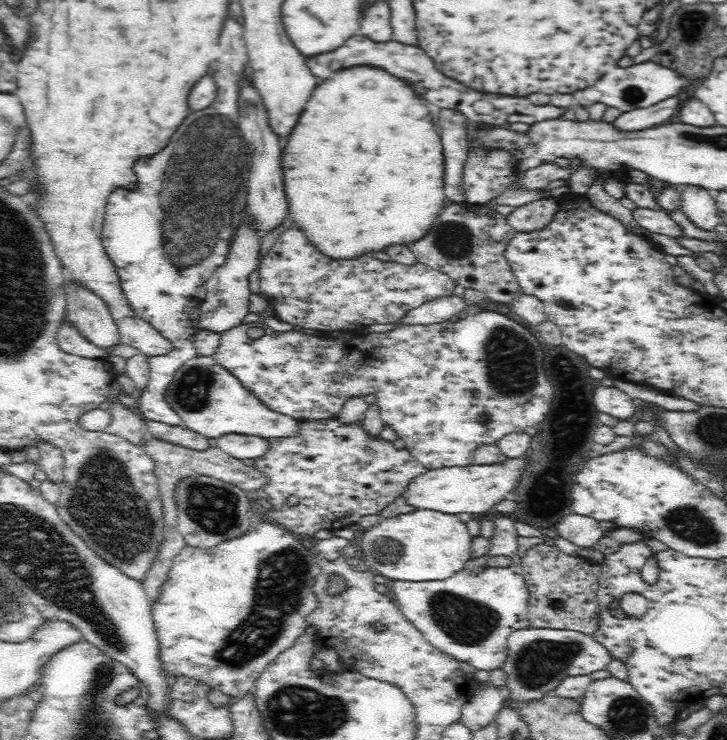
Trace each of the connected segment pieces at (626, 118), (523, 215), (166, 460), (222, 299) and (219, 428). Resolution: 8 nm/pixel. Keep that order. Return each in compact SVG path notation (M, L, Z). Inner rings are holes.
M672 93L648 106L634 107L628 112L621 111L616 116L616 124L620 124L618 126L620 128L646 128L652 124L660 124L660 122L668 120L672 114L676 114L680 100L682 100L682 94Z
M559 198L533 201L517 208L507 217L507 223L517 232L540 232L555 220L559 208Z
M151 438L146 441L144 451L154 463L153 473L157 478L161 496L163 520L165 521L167 528L175 524L175 506L173 506L171 488L173 482L180 475L203 474L214 477L218 480L222 480L222 482L227 482L240 490L244 490L249 495L251 495L253 490L262 490L269 484L269 478L254 465L248 466L243 464L240 459L222 452L219 448L208 446L204 450L199 451L176 446L169 442L158 442Z
M245 223L244 226L237 229L232 244L229 244L224 264L215 268L203 284L206 288L206 296L199 303L197 315L199 327L220 332L232 325L242 323L242 318L247 314L245 302L250 292L247 276L252 270L258 268L259 238Z
M194 355L180 363L161 392L163 401L176 413L181 427L209 438L225 434L259 436L265 439L300 436L298 422L270 412L261 406L228 371L218 366L210 355Z

